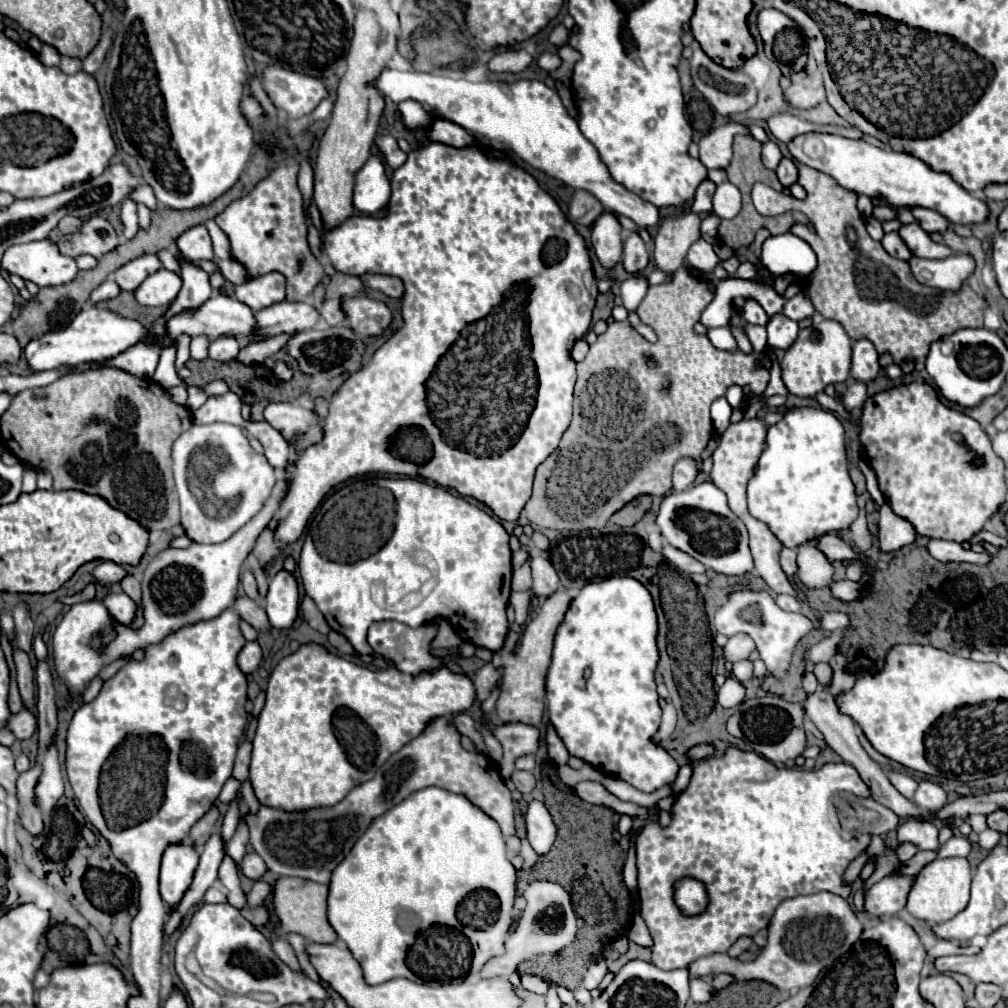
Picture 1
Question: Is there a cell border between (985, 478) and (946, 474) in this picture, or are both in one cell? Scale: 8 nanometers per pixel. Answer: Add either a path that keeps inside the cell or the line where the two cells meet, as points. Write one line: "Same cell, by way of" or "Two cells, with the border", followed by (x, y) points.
Same cell, by way of (963, 488)

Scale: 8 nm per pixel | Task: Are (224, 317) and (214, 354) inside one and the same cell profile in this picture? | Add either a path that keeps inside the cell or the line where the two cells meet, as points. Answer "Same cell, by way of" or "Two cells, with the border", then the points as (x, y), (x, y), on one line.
Two cells, with the border (210, 341), (216, 340), (218, 337), (223, 336), (235, 336), (235, 338), (238, 338), (240, 340), (246, 339), (247, 342)

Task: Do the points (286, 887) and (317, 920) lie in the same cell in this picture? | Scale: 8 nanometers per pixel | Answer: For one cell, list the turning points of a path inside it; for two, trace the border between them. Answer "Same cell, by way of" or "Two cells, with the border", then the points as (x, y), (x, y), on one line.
Same cell, by way of (300, 906)

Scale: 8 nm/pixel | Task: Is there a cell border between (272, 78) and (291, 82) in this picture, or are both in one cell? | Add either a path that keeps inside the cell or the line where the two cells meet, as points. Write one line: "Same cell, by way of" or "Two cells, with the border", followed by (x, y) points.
Same cell, by way of (291, 81)

